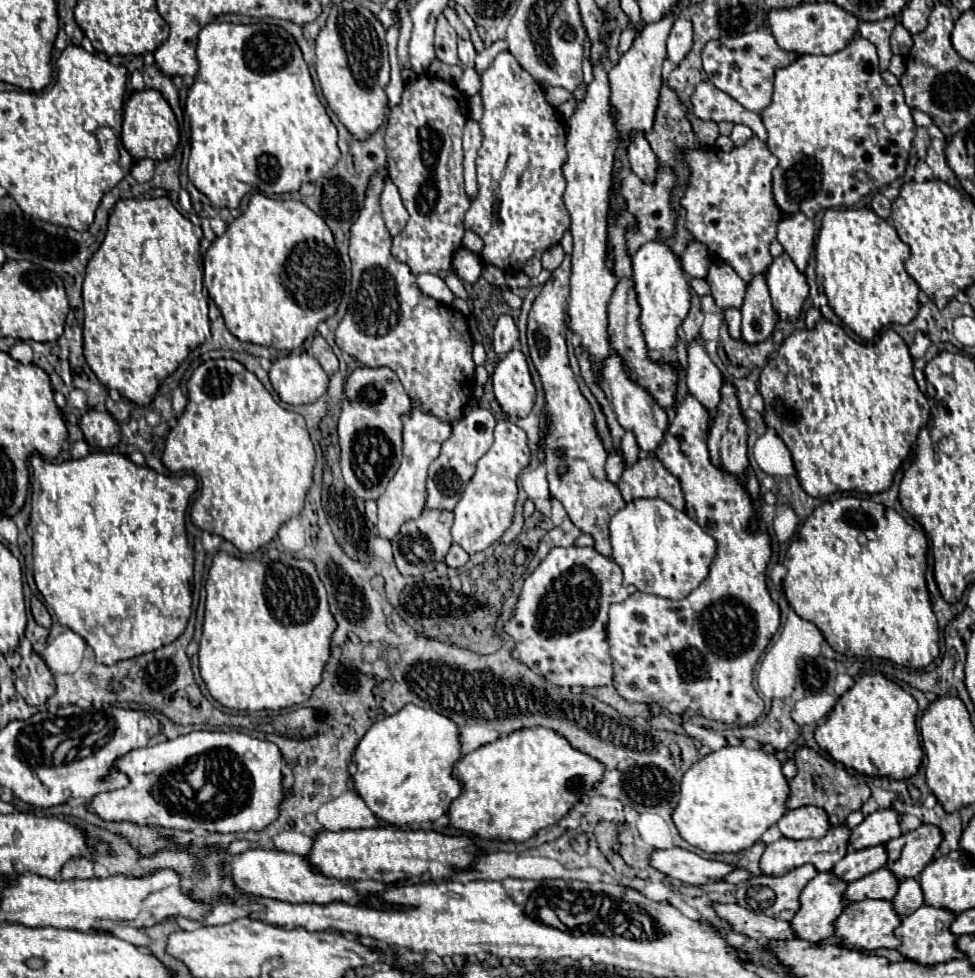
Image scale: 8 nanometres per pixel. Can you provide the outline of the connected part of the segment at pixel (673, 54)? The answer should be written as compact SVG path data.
M678 18L672 26L672 32L668 36L666 48L668 48L668 60L674 64L674 68L684 60L684 56L692 48L692 22L688 18Z

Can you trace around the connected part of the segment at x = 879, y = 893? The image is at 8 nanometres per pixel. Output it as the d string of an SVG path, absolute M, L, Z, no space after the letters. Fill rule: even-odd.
M880 868L876 872L862 876L860 880L852 882L844 892L844 900L848 900L848 902L858 902L864 898L890 900L890 898L894 898L894 890L898 890L898 882L894 882L894 878L890 878L890 874L886 874L886 868Z

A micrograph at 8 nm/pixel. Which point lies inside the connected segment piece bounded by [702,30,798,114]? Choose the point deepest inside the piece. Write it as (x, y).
(743, 66)

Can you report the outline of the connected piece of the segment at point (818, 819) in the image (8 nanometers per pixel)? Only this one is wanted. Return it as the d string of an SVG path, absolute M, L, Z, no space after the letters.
M802 806L796 810L788 810L780 820L778 828L786 838L806 840L806 838L822 838L830 830L828 814L818 806Z

